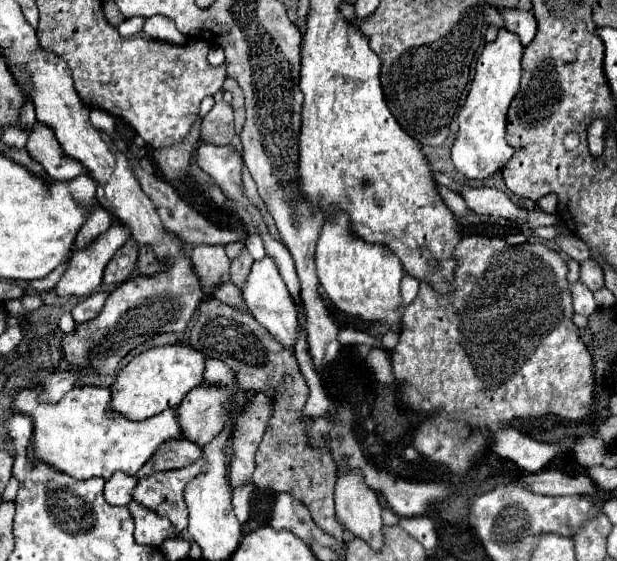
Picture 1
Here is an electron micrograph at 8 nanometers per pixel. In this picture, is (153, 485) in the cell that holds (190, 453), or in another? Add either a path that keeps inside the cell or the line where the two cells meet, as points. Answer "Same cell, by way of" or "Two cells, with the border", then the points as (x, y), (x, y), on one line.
Two cells, with the border (139, 479), (147, 478), (156, 472), (175, 470), (201, 459)

